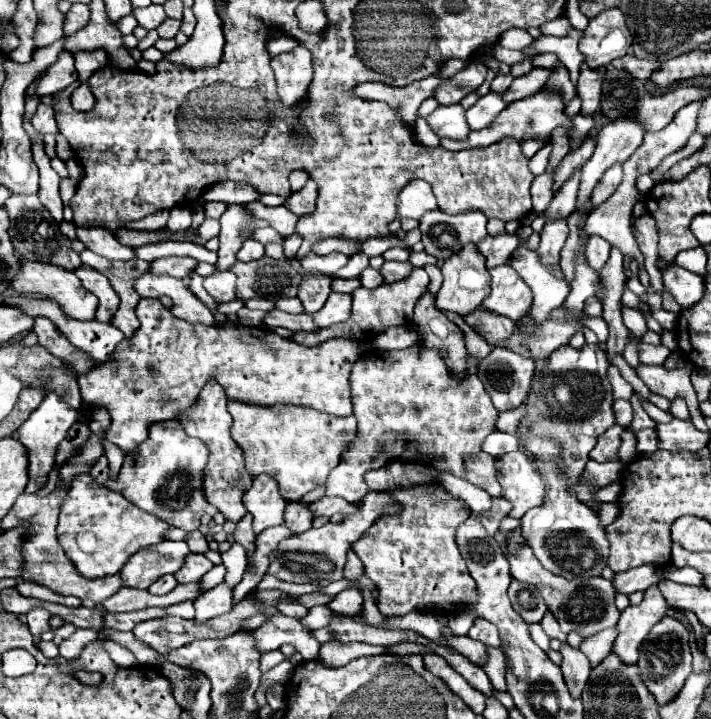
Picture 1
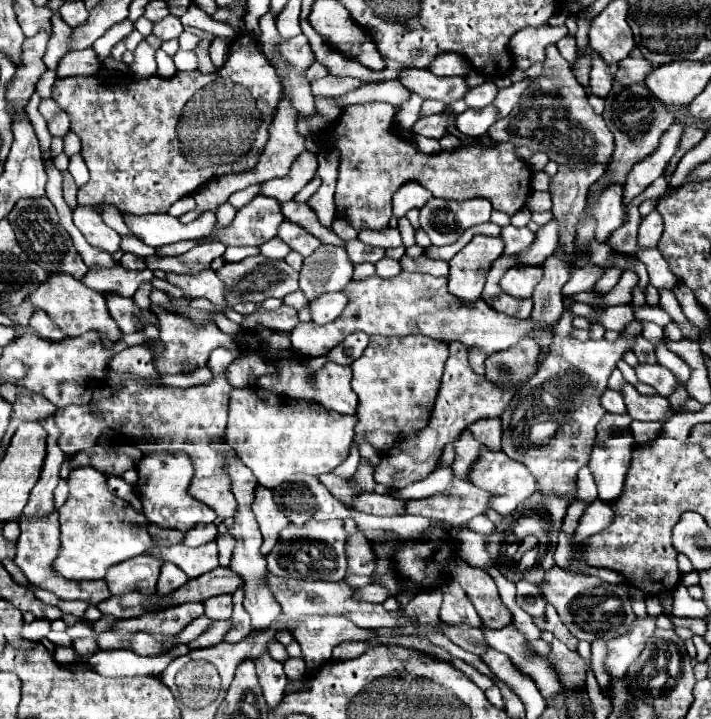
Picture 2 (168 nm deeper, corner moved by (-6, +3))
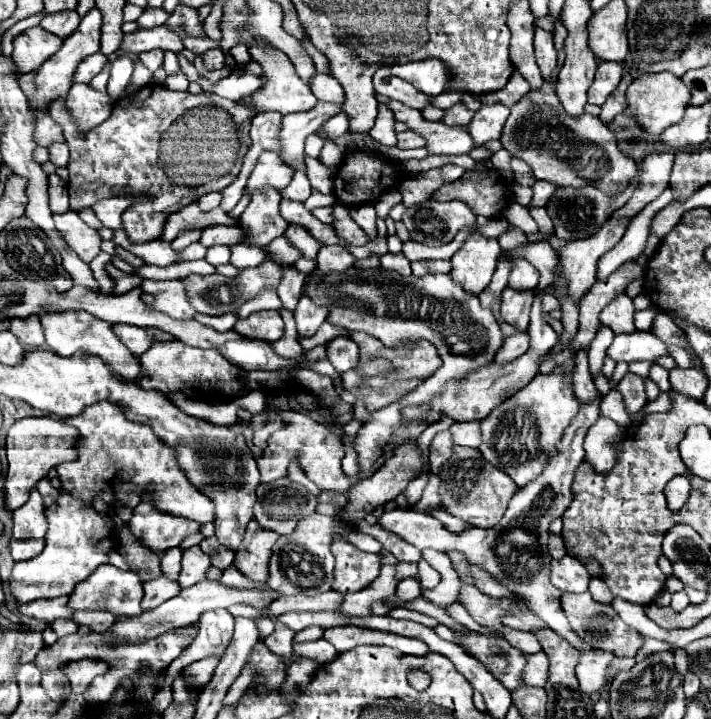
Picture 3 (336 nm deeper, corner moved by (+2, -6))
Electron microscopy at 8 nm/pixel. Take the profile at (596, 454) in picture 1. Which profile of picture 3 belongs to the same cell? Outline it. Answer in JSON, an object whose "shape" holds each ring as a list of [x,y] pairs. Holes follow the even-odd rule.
{"shape":[[[612,388],[610,394],[606,394],[602,400],[600,400],[600,414],[614,420],[618,426],[630,426],[630,416],[628,416],[628,410],[624,406],[624,398],[622,394]]]}

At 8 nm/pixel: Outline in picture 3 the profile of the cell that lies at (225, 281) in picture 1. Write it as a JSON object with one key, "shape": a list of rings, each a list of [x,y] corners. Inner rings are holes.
{"shape":[[[144,280],[142,292],[154,296],[152,310],[160,310],[178,320],[192,320],[196,316],[182,280]]]}

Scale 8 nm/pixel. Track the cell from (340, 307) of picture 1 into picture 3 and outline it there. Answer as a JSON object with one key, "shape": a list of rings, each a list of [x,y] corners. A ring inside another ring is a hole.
{"shape":[[[302,296],[298,302],[298,308],[294,312],[294,320],[296,320],[296,328],[300,336],[314,336],[314,332],[322,326],[322,322],[328,318],[328,308],[326,306],[318,306],[314,300],[310,300],[308,296]]]}

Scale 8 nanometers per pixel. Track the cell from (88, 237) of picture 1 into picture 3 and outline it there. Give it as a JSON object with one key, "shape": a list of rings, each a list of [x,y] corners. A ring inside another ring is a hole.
{"shape":[[[68,210],[68,214],[54,214],[56,228],[62,232],[70,248],[86,262],[90,264],[100,254],[102,238],[100,234],[90,228],[74,210]]]}

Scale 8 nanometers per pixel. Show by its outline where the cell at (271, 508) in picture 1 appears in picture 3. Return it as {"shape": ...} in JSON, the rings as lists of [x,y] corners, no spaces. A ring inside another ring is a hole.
{"shape":[[[254,518],[248,522],[244,542],[240,550],[236,552],[234,564],[242,574],[248,574],[248,578],[266,582],[268,578],[268,560],[272,554],[274,542],[280,538],[280,534],[264,530]]]}

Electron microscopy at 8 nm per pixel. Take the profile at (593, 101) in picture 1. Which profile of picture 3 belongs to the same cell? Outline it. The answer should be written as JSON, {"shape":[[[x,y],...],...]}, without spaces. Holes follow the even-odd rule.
{"shape":[[[602,62],[602,66],[596,68],[596,78],[592,86],[588,88],[588,102],[602,106],[608,98],[608,94],[618,86],[624,70],[618,62]]]}

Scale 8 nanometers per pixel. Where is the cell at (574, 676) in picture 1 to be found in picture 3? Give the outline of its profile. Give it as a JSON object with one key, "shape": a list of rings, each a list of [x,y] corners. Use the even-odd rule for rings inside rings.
{"shape":[[[538,652],[538,654],[530,654],[526,656],[526,668],[524,668],[524,682],[528,686],[540,686],[544,688],[546,682],[548,682],[548,666],[550,666],[550,660],[544,652]]]}

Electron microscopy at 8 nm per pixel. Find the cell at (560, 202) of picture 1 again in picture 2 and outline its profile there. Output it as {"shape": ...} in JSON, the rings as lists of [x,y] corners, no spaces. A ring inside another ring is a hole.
{"shape":[[[552,219],[550,223],[540,227],[540,231],[536,233],[536,241],[520,255],[516,255],[516,261],[523,265],[539,266],[546,255],[552,255],[556,251],[556,243],[558,243],[558,221]]]}

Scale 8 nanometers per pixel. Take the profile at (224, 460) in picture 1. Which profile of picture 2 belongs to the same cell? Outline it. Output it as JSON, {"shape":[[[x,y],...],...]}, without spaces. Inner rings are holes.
{"shape":[[[214,349],[208,361],[214,379],[208,385],[178,389],[164,385],[156,387],[142,381],[126,379],[110,399],[96,401],[98,411],[92,411],[90,405],[68,405],[64,409],[58,409],[54,419],[60,429],[60,449],[66,453],[66,457],[74,457],[76,453],[94,447],[100,437],[108,435],[112,439],[134,443],[142,451],[142,455],[188,453],[194,463],[192,487],[188,487],[188,493],[196,501],[216,509],[218,517],[232,517],[236,511],[236,499],[230,491],[230,481],[222,471],[222,457],[210,447],[210,439],[214,437],[214,433],[226,431],[232,387],[228,385],[224,373],[232,361],[234,355],[228,349]]]}

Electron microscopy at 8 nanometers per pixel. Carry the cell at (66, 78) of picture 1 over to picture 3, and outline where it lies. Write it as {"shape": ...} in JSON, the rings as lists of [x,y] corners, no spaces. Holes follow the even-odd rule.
{"shape":[[[100,52],[84,58],[84,60],[78,64],[78,70],[76,70],[76,74],[74,74],[74,82],[90,82],[90,80],[102,70],[102,66],[104,66],[106,60],[108,60],[108,58],[106,58],[104,54],[100,54]]]}

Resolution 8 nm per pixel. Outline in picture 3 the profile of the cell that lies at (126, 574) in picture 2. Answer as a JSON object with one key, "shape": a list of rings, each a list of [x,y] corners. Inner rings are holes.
{"shape":[[[112,564],[100,566],[96,572],[92,572],[92,578],[86,578],[76,586],[76,590],[70,594],[70,606],[72,610],[110,610],[112,614],[140,614],[140,602],[142,602],[142,580],[132,570],[120,570]]]}

